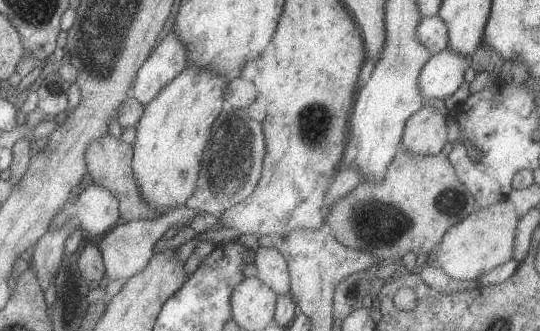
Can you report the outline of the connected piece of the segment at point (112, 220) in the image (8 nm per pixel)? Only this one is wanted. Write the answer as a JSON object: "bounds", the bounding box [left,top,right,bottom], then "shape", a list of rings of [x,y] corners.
{"bounds":[75,185,121,237],"shape":[[[83,185],[77,192],[75,217],[92,237],[108,233],[121,221],[119,201],[100,185]]]}

